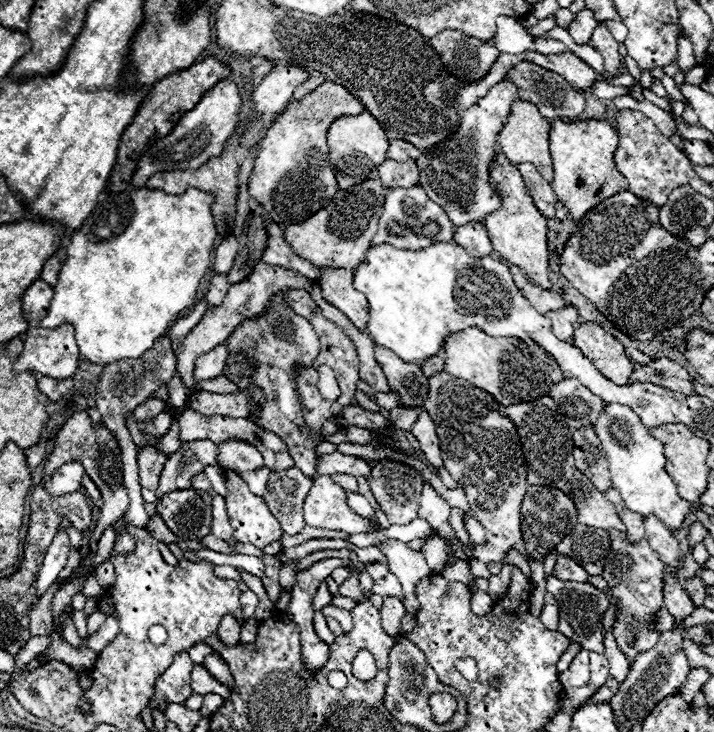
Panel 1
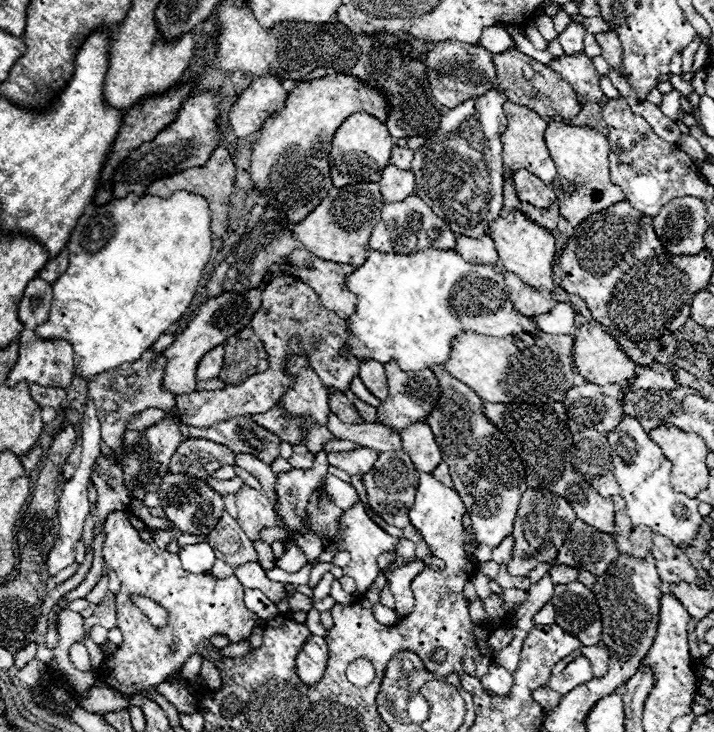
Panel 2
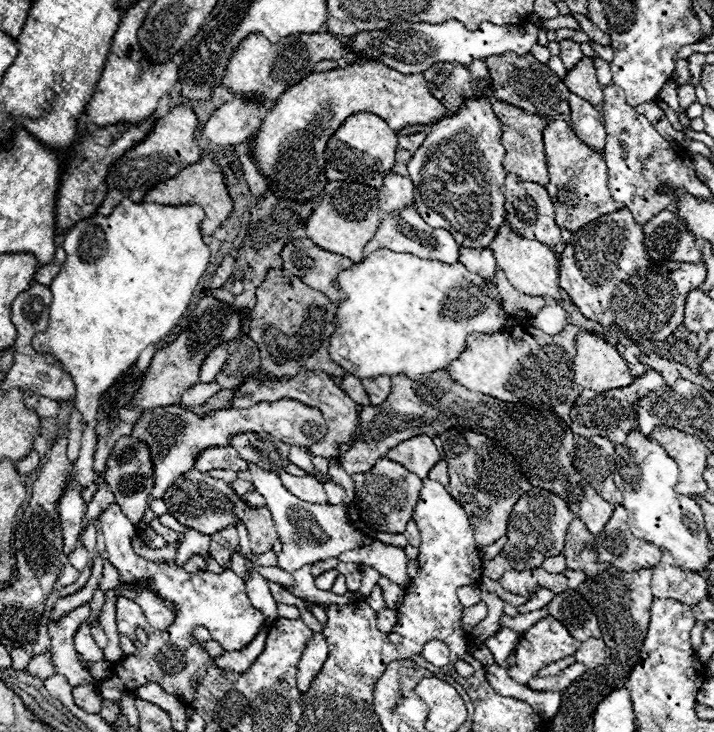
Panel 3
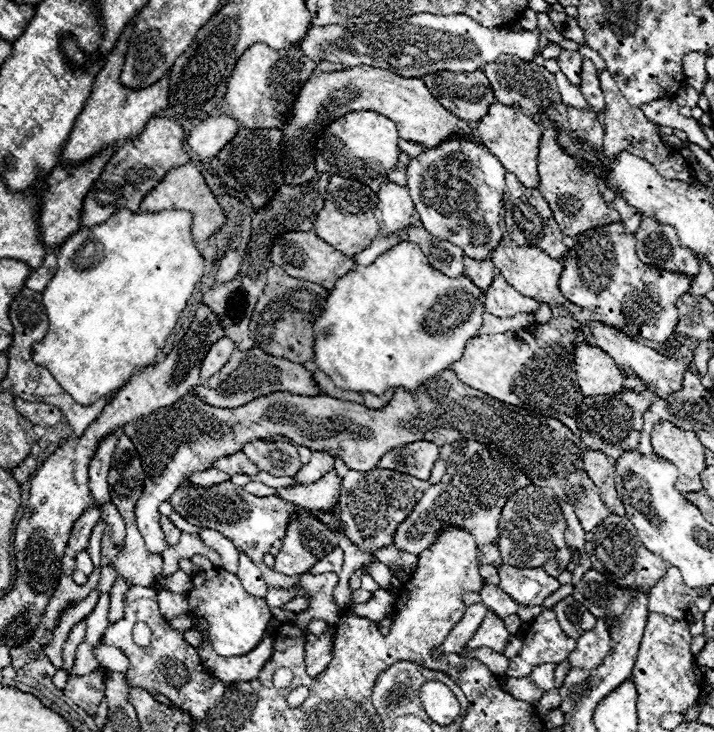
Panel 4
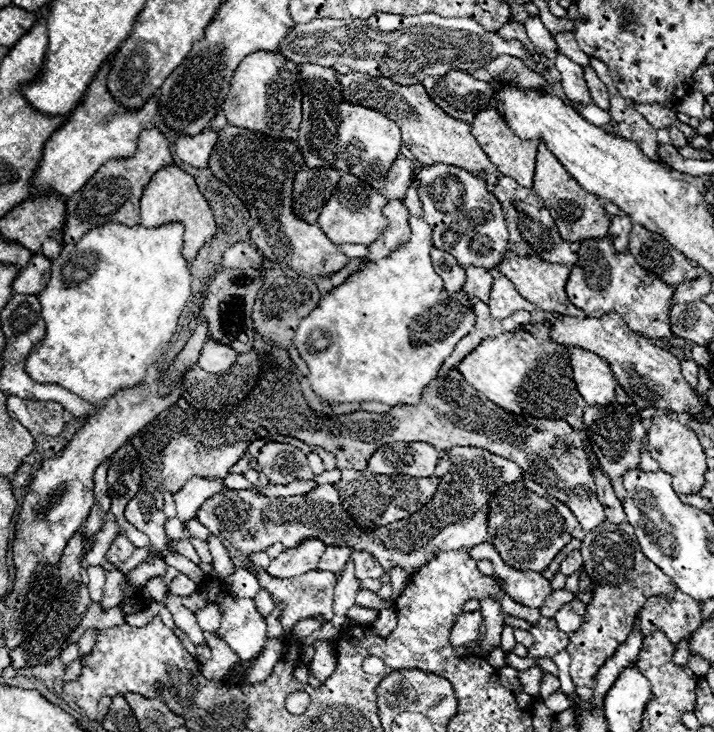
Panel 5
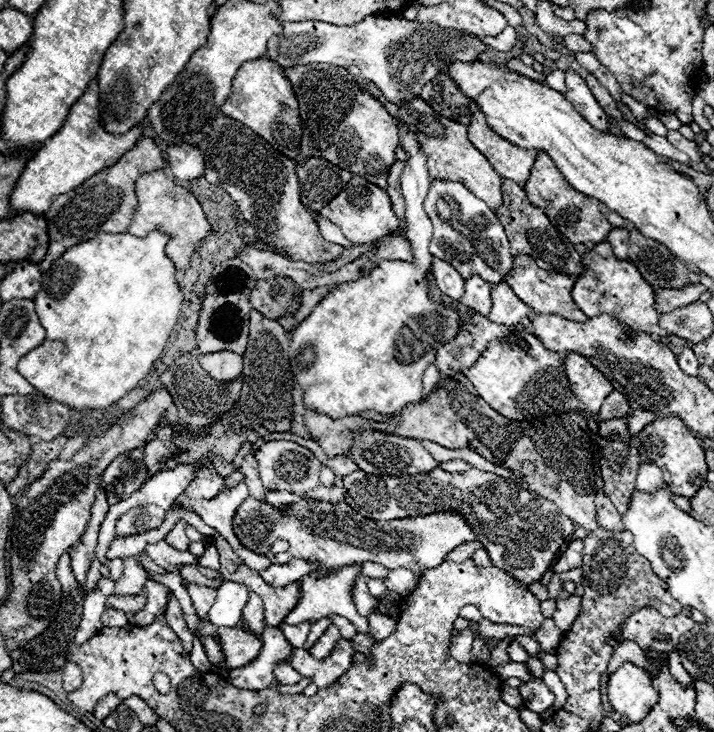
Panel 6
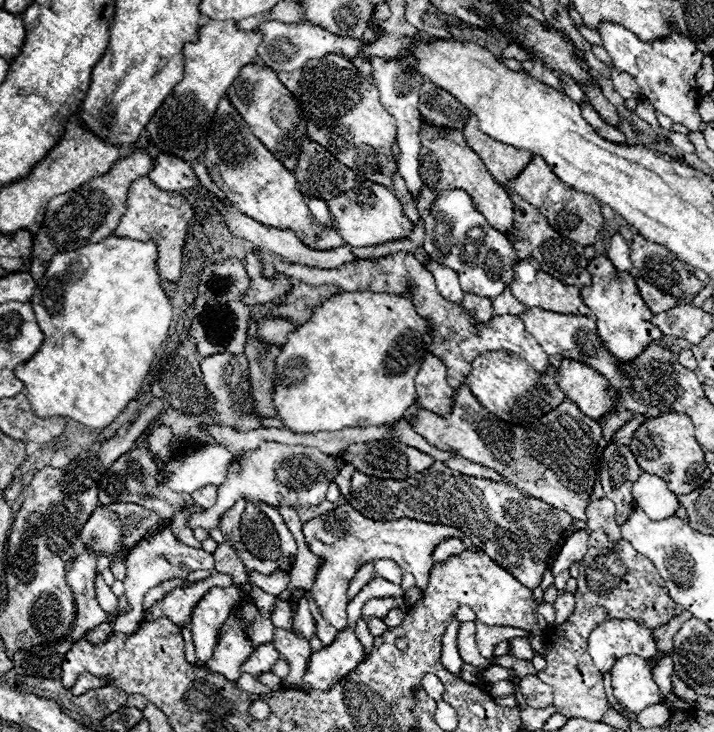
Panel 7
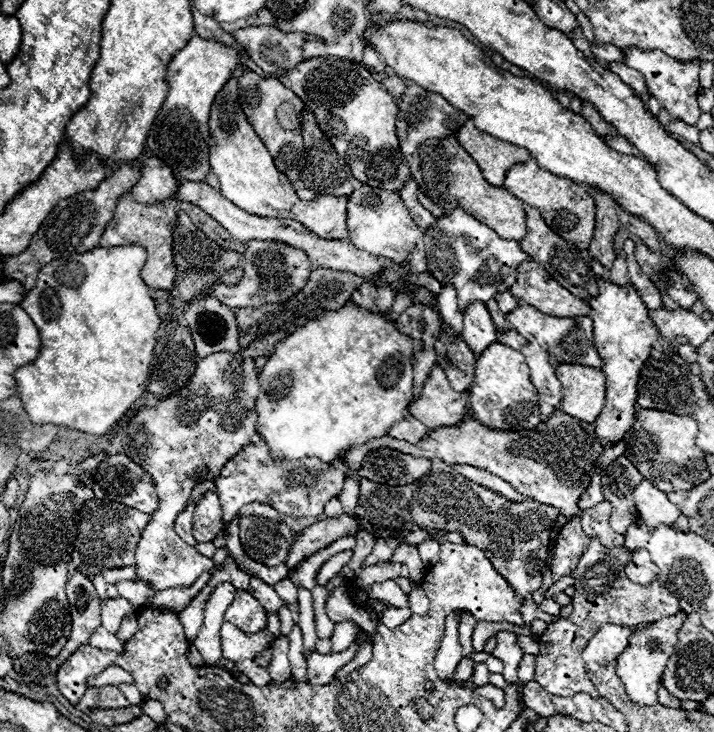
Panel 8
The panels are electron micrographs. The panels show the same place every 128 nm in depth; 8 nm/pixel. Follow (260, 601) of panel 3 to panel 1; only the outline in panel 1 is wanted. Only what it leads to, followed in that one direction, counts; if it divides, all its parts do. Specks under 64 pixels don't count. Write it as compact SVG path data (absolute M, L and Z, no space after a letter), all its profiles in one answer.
M248 590L248 592L244 592L244 594L240 596L240 610L242 610L244 618L254 616L256 606L258 606L258 598L256 598L256 594L254 594L254 592L250 592L250 590Z

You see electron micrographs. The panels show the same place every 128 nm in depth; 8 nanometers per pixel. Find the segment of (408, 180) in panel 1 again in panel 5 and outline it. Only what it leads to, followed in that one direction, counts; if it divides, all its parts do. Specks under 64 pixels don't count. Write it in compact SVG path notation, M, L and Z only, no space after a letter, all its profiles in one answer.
M388 200L388 204L382 208L382 214L388 218L388 226L376 238L376 242L368 246L370 258L366 258L364 262L374 262L378 258L384 258L394 248L408 242L408 234L410 234L408 218L410 218L410 212L404 206L404 202L402 200Z

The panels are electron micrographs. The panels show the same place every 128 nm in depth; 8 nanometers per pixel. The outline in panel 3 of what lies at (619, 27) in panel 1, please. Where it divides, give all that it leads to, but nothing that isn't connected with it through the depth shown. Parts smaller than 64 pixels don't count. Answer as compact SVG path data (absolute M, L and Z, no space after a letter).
M568 14L568 16L558 16L558 18L552 18L552 20L542 20L542 26L546 30L558 30L558 28L568 28L568 30L582 30L578 20Z

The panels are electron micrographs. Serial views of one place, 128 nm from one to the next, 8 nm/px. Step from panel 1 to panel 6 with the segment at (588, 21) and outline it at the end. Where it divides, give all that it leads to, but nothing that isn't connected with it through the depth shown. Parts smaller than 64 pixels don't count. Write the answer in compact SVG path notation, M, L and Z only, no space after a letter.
M572 68L566 70L566 92L564 92L566 100L572 102L572 106L598 130L602 132L610 132L608 126L608 116L602 112L600 104L596 102L596 98L592 96L590 88L586 86L584 78L580 78L578 72L574 72Z

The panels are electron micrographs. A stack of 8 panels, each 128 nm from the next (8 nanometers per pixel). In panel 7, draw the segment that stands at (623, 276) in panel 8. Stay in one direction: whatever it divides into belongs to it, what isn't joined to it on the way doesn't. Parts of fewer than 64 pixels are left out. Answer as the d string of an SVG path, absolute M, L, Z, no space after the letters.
M614 234L610 238L610 246L606 248L606 254L620 272L630 272L634 268L630 262L630 246L620 234Z

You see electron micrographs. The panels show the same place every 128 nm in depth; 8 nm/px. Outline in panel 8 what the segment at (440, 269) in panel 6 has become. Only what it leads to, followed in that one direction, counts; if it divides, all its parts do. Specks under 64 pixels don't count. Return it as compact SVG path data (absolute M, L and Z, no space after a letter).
M444 284L442 292L438 294L438 302L440 302L440 310L442 310L442 318L446 320L446 324L450 326L452 332L462 332L462 312L458 308L458 298L456 298L456 290L452 284Z

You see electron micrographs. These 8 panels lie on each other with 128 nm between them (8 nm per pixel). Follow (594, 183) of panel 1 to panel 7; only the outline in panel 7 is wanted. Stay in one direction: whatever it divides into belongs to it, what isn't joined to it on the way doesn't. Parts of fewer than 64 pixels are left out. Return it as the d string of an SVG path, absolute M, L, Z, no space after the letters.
M534 156L534 162L530 162L530 166L520 174L520 178L516 178L516 182L508 182L506 188L514 190L520 198L524 198L532 206L536 206L548 218L550 226L556 232L560 232L562 236L566 236L582 246L596 244L596 238L604 228L600 204L590 194L582 194L582 192L574 190L572 186L564 184L552 172L552 168L546 164L546 160L542 156Z

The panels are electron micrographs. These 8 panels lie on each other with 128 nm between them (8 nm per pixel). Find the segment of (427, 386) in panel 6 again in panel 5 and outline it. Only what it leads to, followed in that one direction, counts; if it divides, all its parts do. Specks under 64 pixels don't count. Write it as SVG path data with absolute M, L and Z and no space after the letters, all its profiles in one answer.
M472 300L474 302L474 312L478 316L478 322L476 322L476 328L466 336L462 338L462 342L458 342L458 346L454 348L454 354L450 354L450 358L446 358L446 362L442 364L442 370L440 374L446 374L448 370L452 370L466 354L470 354L484 338L490 338L490 336L498 336L498 334L504 334L504 332L512 332L516 326L524 326L524 324L530 324L532 320L532 314L530 312L524 312L524 310L518 310L514 312L512 316L508 316L506 320L498 320L498 318L492 318L488 306L482 302L482 300Z

